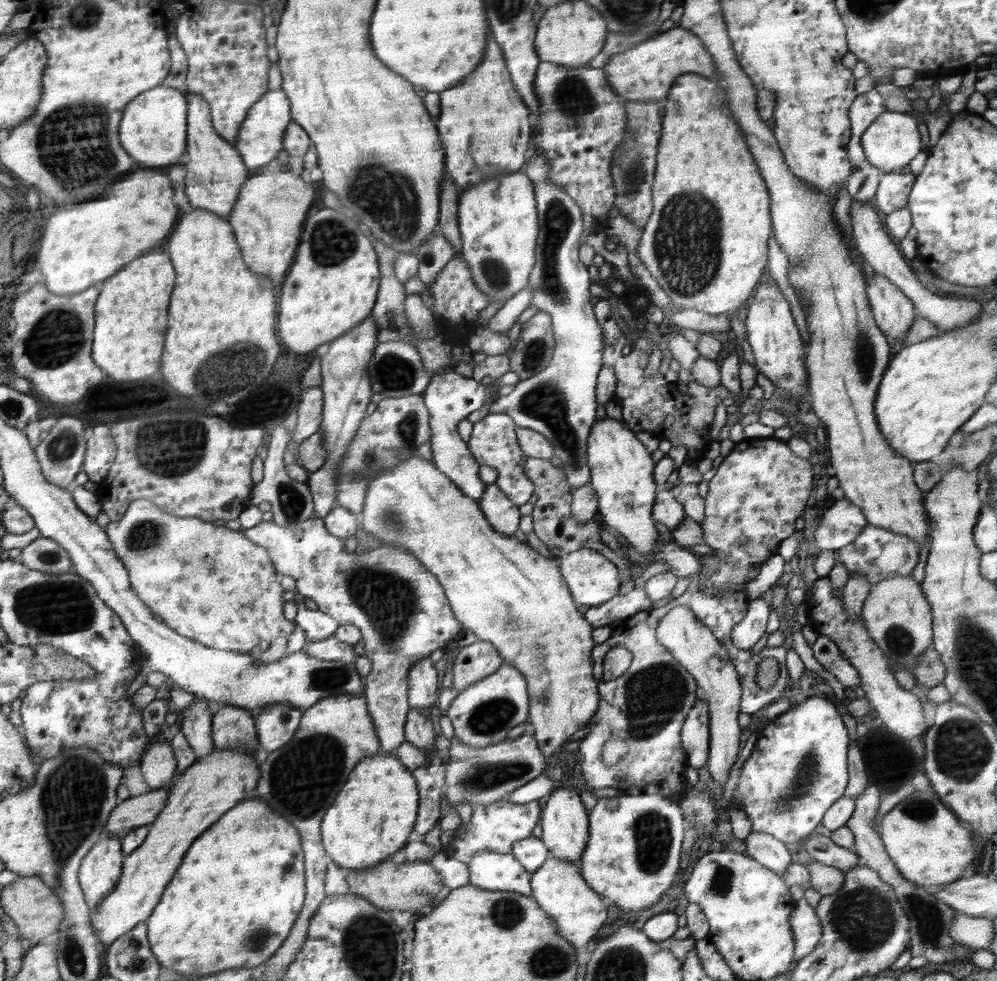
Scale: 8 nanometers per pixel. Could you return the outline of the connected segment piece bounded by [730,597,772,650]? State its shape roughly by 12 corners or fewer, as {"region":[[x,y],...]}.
{"region":[[751,599],[732,629],[738,650],[752,648],[766,633],[771,606]]}

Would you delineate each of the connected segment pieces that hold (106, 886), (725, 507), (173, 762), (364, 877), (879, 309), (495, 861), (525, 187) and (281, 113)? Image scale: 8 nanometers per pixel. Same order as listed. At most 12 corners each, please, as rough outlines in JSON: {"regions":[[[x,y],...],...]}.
{"regions":[[[103,837],[81,866],[90,908],[125,872],[123,839]],[[746,438],[705,502],[701,591],[742,590],[795,534],[814,482]],[[154,742],[141,764],[145,782],[164,788],[178,772],[173,744]],[[427,861],[349,870],[348,894],[419,913],[441,873]],[[874,273],[868,299],[878,326],[902,343],[916,308],[898,286]],[[476,851],[469,884],[532,894],[532,873],[510,852]],[[520,170],[460,191],[461,256],[491,303],[528,286],[540,220]],[[273,90],[254,104],[238,145],[248,168],[284,148],[290,98]]]}

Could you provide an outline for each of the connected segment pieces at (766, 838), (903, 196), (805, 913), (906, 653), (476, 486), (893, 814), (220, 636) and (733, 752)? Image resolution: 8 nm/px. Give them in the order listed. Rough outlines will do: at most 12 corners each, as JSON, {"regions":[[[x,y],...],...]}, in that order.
{"regions":[[[751,831],[750,857],[778,874],[792,862],[785,843]],[[882,174],[875,194],[888,215],[907,206],[915,177]],[[803,897],[789,918],[795,958],[812,952],[822,936],[815,908]],[[892,576],[871,587],[864,628],[913,674],[933,646],[921,583]],[[455,368],[434,374],[423,403],[433,462],[480,504],[486,483],[456,427],[492,396],[495,380]],[[931,787],[887,812],[881,840],[901,875],[957,881],[980,852]],[[134,502],[106,530],[178,634],[289,637],[269,552]],[[669,610],[657,639],[710,710],[705,768],[720,786],[740,750],[740,675],[694,610]]]}

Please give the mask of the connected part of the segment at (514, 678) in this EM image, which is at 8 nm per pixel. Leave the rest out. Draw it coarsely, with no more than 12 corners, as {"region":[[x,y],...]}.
{"region":[[505,663],[447,710],[471,747],[529,718],[528,680]]}

